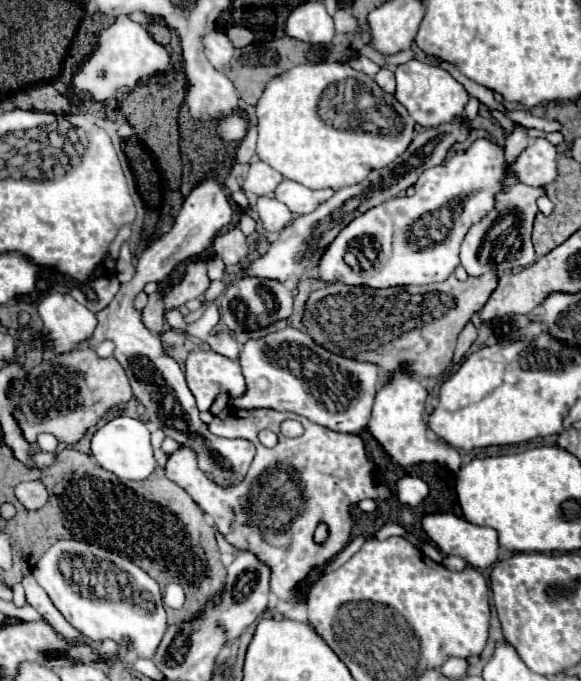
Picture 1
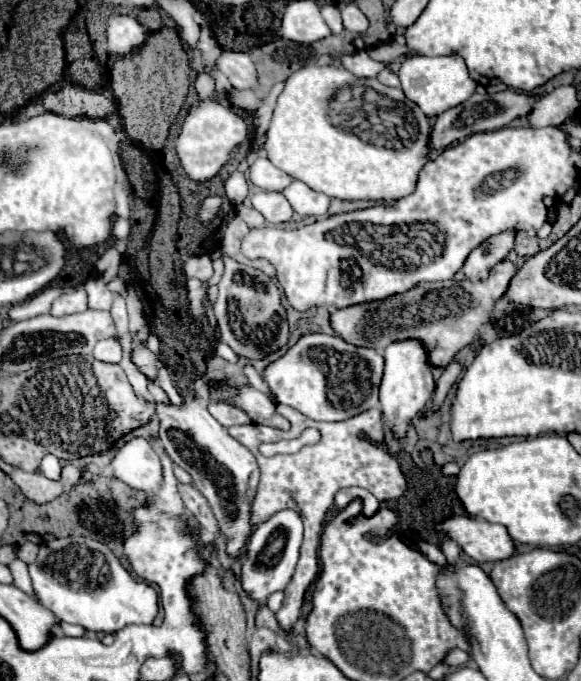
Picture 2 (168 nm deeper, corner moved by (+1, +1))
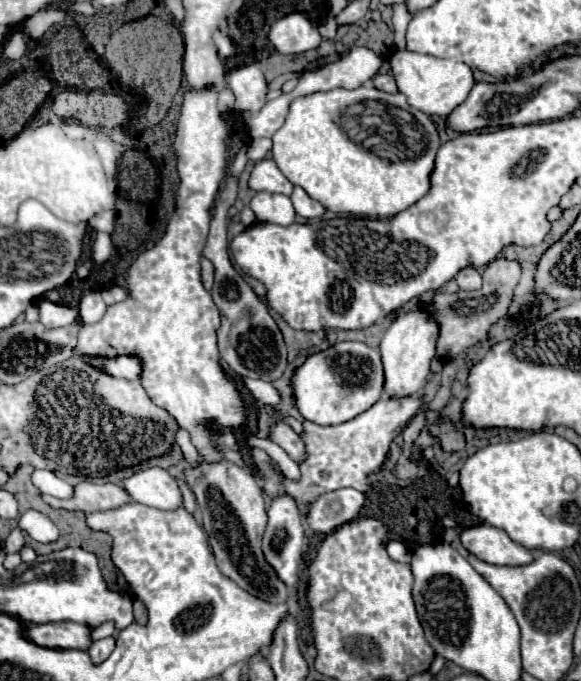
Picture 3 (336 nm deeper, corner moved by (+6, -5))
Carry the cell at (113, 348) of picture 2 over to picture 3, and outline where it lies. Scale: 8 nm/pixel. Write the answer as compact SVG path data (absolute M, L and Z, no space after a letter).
M84 356L88 364L94 364L96 368L104 368L110 376L126 378L126 380L140 380L142 368L138 366L138 360L134 356Z

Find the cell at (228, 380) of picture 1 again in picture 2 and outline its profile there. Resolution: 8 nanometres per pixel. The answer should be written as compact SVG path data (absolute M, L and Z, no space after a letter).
M229 386L211 388L211 396L215 400L221 400L221 398L233 400L237 406L241 406L249 414L249 418L255 424L267 424L267 426L275 426L275 428L283 428L283 430L291 428L291 424L275 412L275 404L263 392L259 392L251 386L243 386L239 390L233 390Z

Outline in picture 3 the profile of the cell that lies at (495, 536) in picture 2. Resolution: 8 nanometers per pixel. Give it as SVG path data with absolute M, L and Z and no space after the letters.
M488 524L462 530L460 542L472 556L488 564L524 566L526 562L534 560L534 554L528 548L512 542L504 530Z

